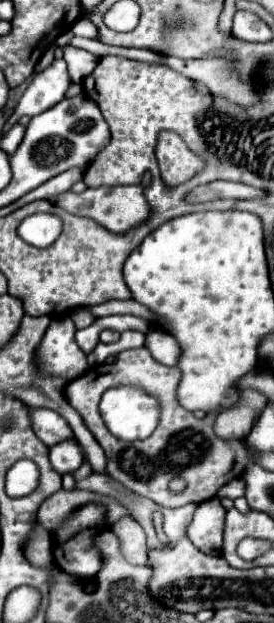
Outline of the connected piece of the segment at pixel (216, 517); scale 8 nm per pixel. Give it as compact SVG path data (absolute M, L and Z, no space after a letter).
M213 497L209 501L203 501L197 507L195 517L187 529L191 543L205 555L221 555L223 521L225 521L225 509L221 507L219 499Z

